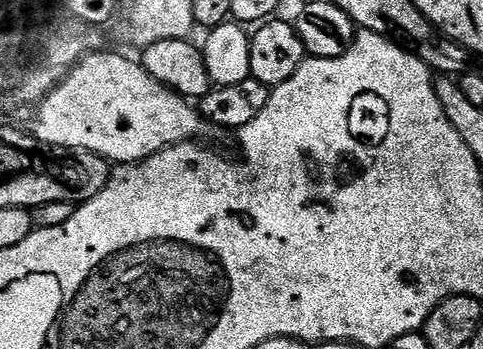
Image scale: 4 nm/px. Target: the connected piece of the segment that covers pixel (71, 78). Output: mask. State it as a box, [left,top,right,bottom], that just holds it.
[32,51,204,163]

